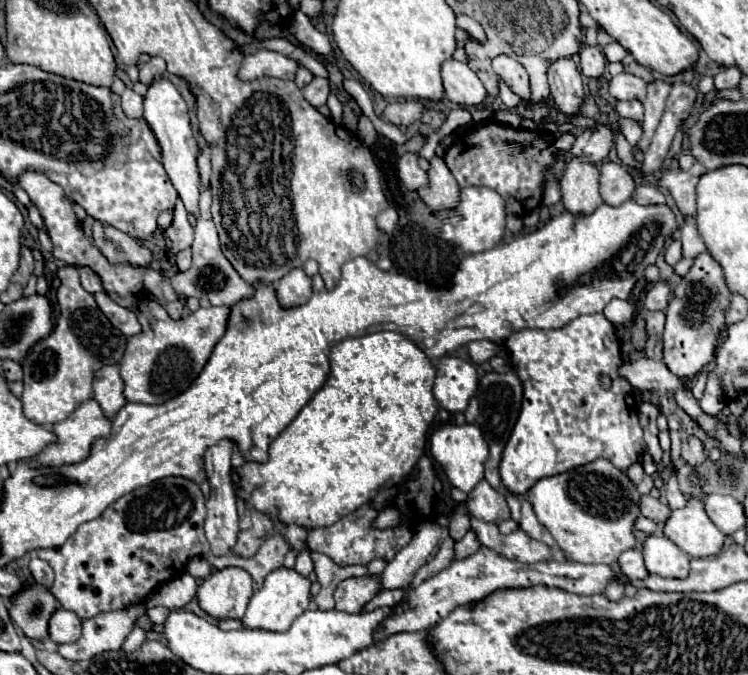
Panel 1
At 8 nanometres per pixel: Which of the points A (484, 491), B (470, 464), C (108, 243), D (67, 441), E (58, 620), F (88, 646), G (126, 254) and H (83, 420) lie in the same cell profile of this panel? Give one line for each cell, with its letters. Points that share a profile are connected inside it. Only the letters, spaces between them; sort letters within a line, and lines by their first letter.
A
B
C G
D H
E
F

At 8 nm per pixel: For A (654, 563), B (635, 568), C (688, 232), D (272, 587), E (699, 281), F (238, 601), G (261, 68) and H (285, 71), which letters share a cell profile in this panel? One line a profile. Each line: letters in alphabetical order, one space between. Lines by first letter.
A
B
C
D
E
F
G H

